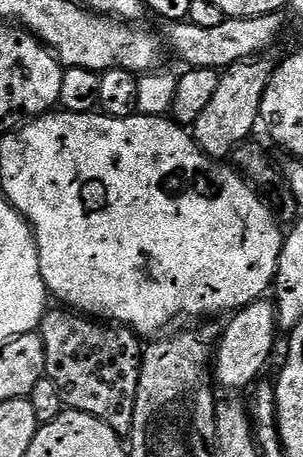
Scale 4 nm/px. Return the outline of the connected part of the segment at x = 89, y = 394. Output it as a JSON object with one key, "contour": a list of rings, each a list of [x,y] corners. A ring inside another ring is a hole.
{"contour":[[[61,307],[56,308],[50,308],[46,312],[39,330],[45,348],[45,376],[51,379],[51,383],[55,383],[55,387],[59,387],[59,395],[63,395],[66,410],[74,409],[91,415],[107,423],[107,427],[111,427],[119,435],[132,433],[135,419],[135,395],[141,374],[142,338],[131,329],[118,327],[113,323],[102,323],[100,320],[90,319],[88,316],[78,315],[76,312],[66,311]]]}

